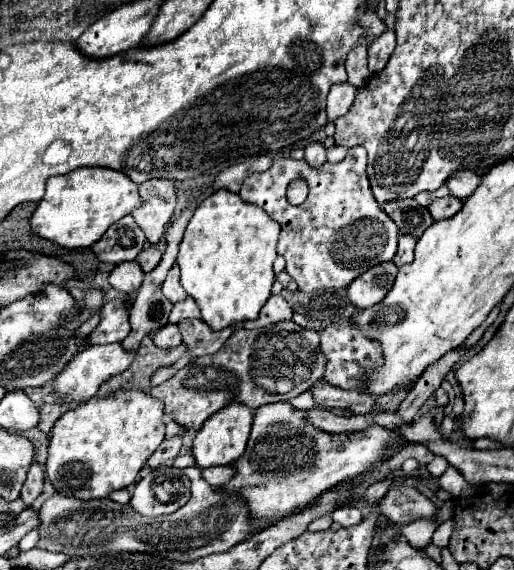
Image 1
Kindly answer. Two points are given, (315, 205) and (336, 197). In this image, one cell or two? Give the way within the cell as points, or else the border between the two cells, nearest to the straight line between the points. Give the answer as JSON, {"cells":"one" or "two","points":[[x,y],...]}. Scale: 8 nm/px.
{"cells":"one","points":[[325,201]]}

